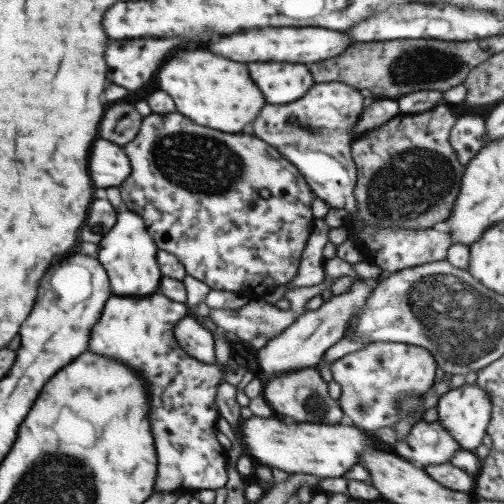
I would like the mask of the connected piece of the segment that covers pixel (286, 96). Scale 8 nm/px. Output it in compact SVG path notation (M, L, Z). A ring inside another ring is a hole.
M252 62L248 64L252 80L262 90L268 104L288 104L304 96L315 83L304 64Z

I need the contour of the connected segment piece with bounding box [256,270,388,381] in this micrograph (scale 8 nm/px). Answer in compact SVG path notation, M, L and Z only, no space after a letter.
M382 270L380 276L374 280L361 278L361 280L354 281L348 292L333 296L317 310L303 313L293 323L290 323L288 328L278 335L274 335L272 339L267 339L268 343L256 350L257 363L263 372L263 379L267 381L276 374L292 372L300 370L300 368L315 368L320 359L323 358L324 353L346 336L351 320L361 314L361 309L370 297L372 289L386 274L388 274L387 271Z

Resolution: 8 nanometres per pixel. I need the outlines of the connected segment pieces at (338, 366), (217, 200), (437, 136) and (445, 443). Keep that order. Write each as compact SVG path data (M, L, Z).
M375 342L335 360L330 372L342 390L338 401L346 420L371 432L400 421L398 404L410 394L421 396L427 392L436 382L437 368L432 352L426 348L399 342Z
M178 112L176 114L154 113L146 116L142 120L140 132L136 134L136 138L123 147L130 160L131 174L127 180L124 180L124 184L120 184L119 192L122 200L126 202L128 210L132 210L144 218L156 247L179 258L188 275L206 283L211 289L235 292L243 297L246 296L248 301L262 298L262 293L272 293L278 286L290 282L296 276L298 265L302 262L302 251L306 247L316 219L311 210L312 201L316 196L301 176L300 171L276 148L268 146L266 142L262 142L254 136L248 136L248 134L224 134L224 132L216 132L212 128L198 126Z
M446 103L421 113L399 112L380 127L353 139L351 155L358 170L354 190L358 220L352 224L354 233L363 232L365 224L428 230L448 220L465 170L449 141L457 117Z
M420 420L402 441L396 442L394 454L424 469L424 466L450 462L458 450L462 449L440 422Z

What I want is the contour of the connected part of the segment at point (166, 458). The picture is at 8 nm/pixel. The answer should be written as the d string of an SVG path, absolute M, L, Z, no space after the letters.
M160 292L152 294L150 298L110 295L102 310L102 316L98 319L98 324L92 327L88 350L92 354L128 364L128 368L132 368L138 376L144 376L144 382L148 384L148 400L150 400L148 404L151 409L148 420L150 420L158 458L154 490L162 490L162 492L216 490L216 488L222 488L228 480L226 470L228 451L216 438L218 431L216 422L220 415L215 396L218 386L224 381L223 370L216 365L194 360L180 348L180 343L174 338L174 326L188 314L188 310L184 304L169 299Z

